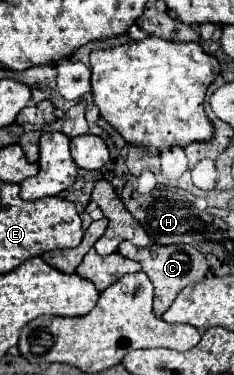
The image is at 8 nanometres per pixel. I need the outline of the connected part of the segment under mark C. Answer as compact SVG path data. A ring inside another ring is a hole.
M123 241L119 245L119 253L123 257L129 257L133 261L141 263L141 269L147 273L147 277L151 279L153 287L155 287L155 299L153 299L153 313L157 317L161 317L169 305L175 301L175 297L179 295L181 289L185 289L187 285L193 285L197 281L201 281L207 271L207 259L201 251L197 251L191 245L167 245L167 247L135 247L131 245L131 241Z

